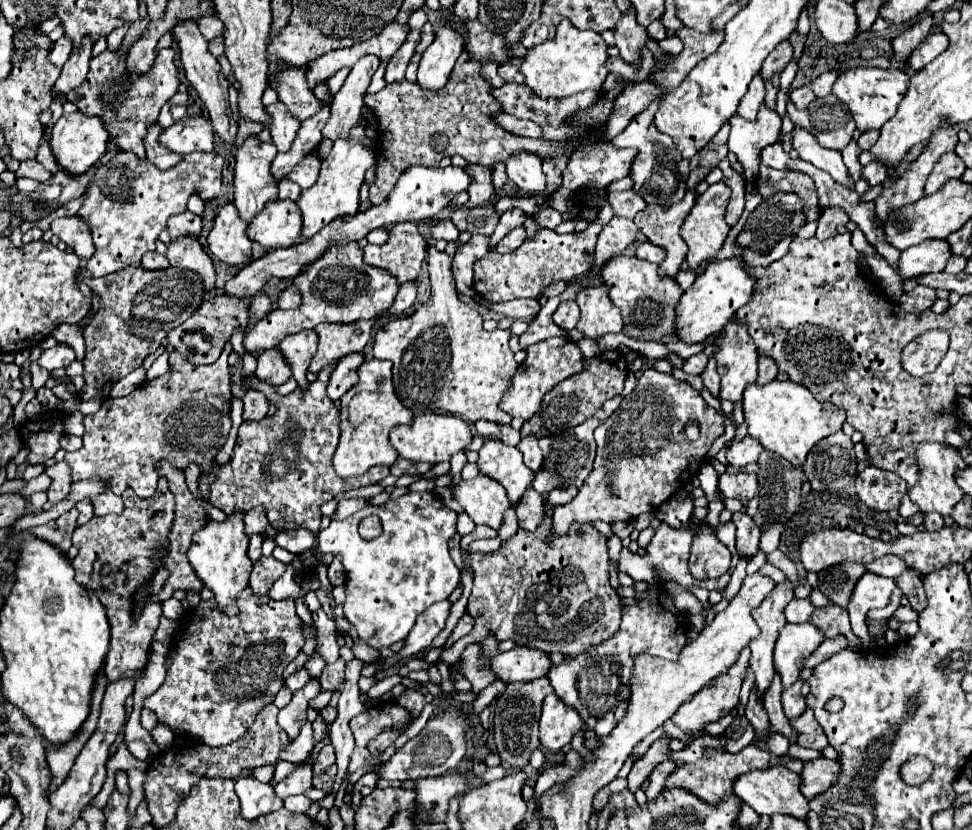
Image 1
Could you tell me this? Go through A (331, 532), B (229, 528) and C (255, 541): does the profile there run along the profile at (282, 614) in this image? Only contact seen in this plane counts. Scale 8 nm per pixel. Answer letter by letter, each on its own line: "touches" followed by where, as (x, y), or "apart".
A: apart
B: touches (236, 604)
C: apart

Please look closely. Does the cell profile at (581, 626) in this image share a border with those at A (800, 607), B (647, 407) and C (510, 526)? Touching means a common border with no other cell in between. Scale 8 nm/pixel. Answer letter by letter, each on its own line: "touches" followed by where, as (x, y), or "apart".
A: apart
B: touches (566, 533)
C: touches (512, 537)

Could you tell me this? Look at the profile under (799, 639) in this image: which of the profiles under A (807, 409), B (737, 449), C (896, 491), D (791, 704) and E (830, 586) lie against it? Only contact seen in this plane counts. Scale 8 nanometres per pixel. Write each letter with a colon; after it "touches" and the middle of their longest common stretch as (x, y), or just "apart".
A: apart
B: apart
C: apart
D: touches (791, 684)
E: apart

